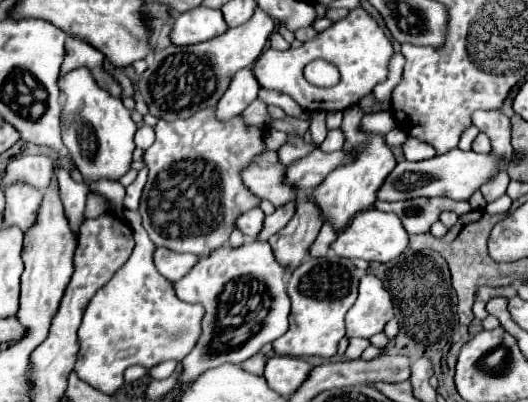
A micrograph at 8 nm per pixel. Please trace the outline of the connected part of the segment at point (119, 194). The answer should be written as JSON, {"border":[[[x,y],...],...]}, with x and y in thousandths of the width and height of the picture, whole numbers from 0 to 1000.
{"border":[[[138,423],[138,433],[134,433],[142,450],[163,455],[170,473],[176,478],[184,478],[210,498],[218,517],[233,517],[233,495],[237,490],[237,468],[223,450],[206,450],[206,448],[188,448],[188,453],[165,453],[157,448],[157,440],[146,423]]]}

